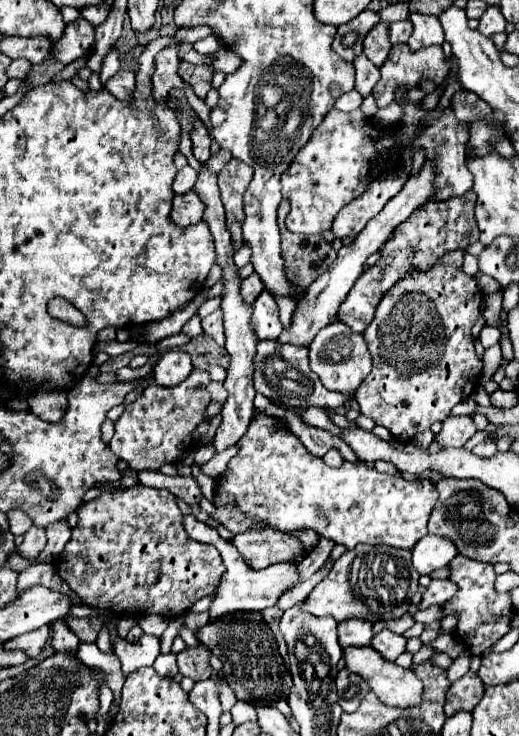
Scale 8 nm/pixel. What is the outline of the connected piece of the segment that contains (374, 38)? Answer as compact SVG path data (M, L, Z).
M378 23L364 39L364 55L376 65L380 67L390 51L390 39L388 39L388 25L386 23Z

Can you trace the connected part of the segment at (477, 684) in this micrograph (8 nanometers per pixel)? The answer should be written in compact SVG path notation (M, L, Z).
M468 671L462 679L454 681L450 685L450 689L446 691L446 705L444 705L444 711L446 715L454 715L456 711L468 711L472 713L474 707L480 703L484 695L484 687L482 687L482 681L476 673Z

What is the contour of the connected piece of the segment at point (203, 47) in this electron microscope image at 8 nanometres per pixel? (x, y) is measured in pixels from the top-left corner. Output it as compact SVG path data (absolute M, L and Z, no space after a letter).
M206 37L206 39L200 39L194 43L194 49L198 53L206 53L206 55L216 53L220 47L222 47L222 43L218 43L218 39L214 39L214 37Z

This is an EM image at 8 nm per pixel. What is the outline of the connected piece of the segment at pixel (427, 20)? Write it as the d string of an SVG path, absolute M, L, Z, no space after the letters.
M412 13L410 21L414 25L414 33L408 39L410 51L418 51L418 49L428 47L428 45L442 45L444 43L444 31L442 31L438 17Z

